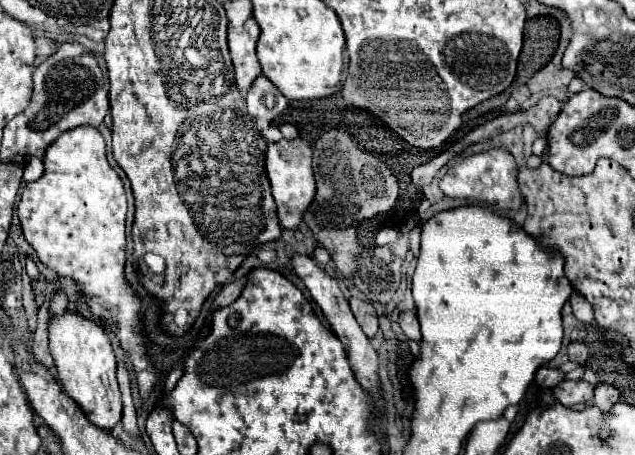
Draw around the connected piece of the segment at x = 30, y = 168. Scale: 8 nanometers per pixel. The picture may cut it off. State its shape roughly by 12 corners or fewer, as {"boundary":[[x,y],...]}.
{"boundary":[[31,158],[25,166],[25,178],[27,182],[41,178],[43,160]]}

